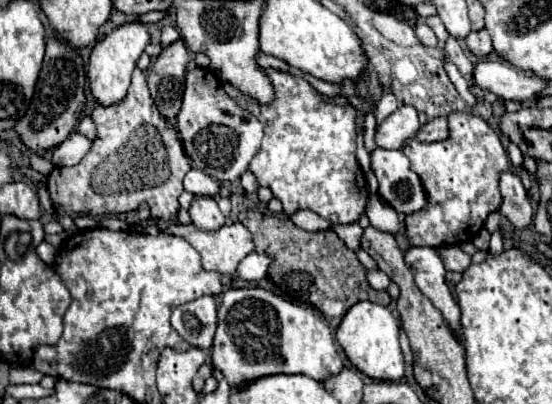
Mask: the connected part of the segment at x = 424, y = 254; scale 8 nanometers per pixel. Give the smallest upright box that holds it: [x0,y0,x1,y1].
[405,247,461,333]

